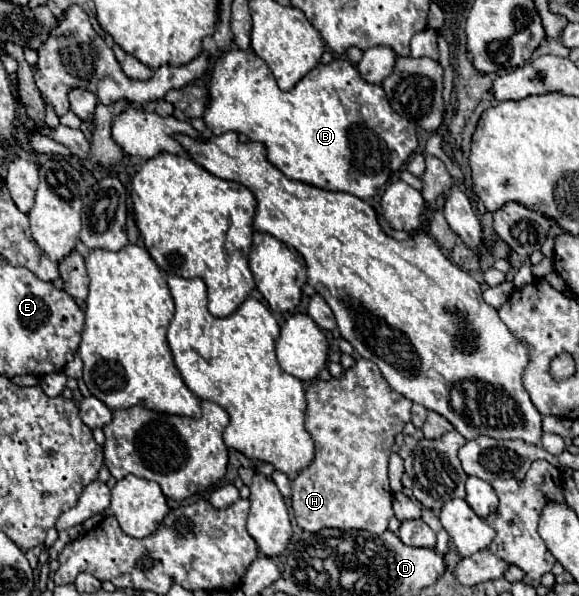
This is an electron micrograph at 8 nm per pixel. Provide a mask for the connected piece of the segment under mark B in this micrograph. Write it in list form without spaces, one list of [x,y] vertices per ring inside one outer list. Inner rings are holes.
[[[251,48],[229,50],[215,62],[209,74],[209,106],[205,108],[203,120],[215,136],[237,132],[245,134],[251,142],[263,144],[267,160],[287,178],[323,190],[349,192],[363,200],[375,196],[417,148],[415,126],[389,106],[383,86],[365,82],[357,68],[341,58],[335,58],[329,64],[317,64],[289,92],[283,92],[275,84],[269,66]]]

